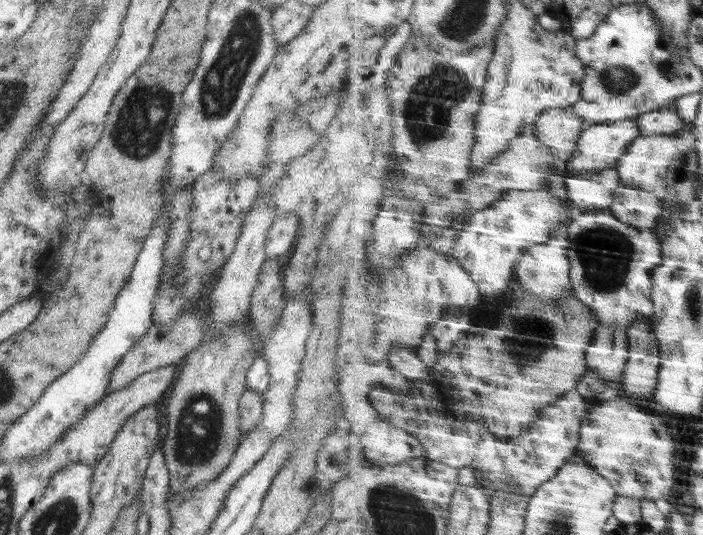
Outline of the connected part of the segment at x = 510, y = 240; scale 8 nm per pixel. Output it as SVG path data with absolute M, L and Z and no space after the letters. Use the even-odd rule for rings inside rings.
M512 189L490 208L475 212L466 230L460 232L458 246L452 256L470 271L480 287L480 301L494 299L508 290L521 255L532 246L552 240L556 228L566 224L568 220L574 221L578 214L579 211L570 198L562 199L542 190L522 192Z

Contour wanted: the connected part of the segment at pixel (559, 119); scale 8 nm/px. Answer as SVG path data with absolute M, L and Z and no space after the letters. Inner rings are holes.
M552 108L536 120L538 139L555 150L560 163L571 161L578 152L579 140L587 130L584 117L573 109Z

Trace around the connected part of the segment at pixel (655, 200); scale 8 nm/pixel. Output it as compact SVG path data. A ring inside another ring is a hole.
M623 184L615 190L615 195L615 204L610 210L628 224L654 229L664 217L662 199L652 191Z

